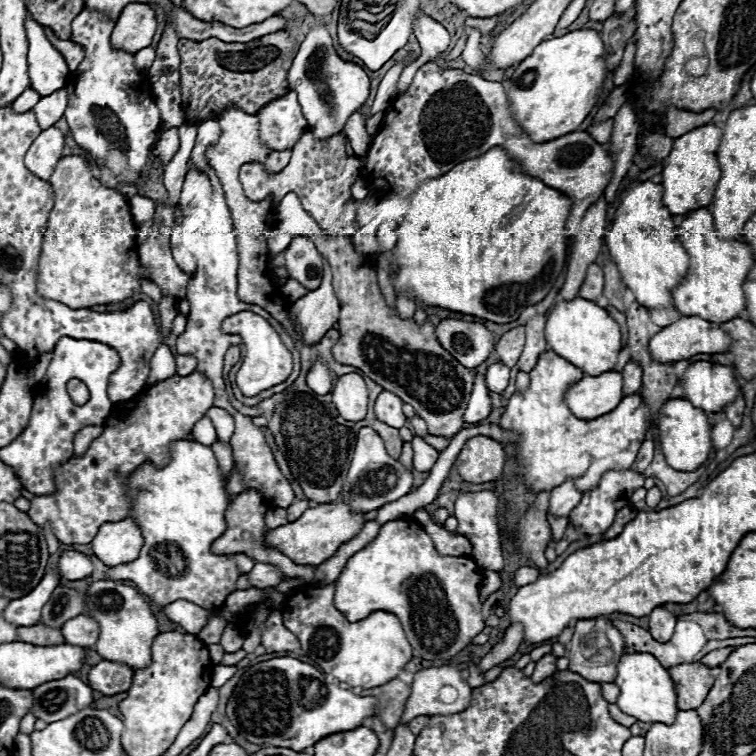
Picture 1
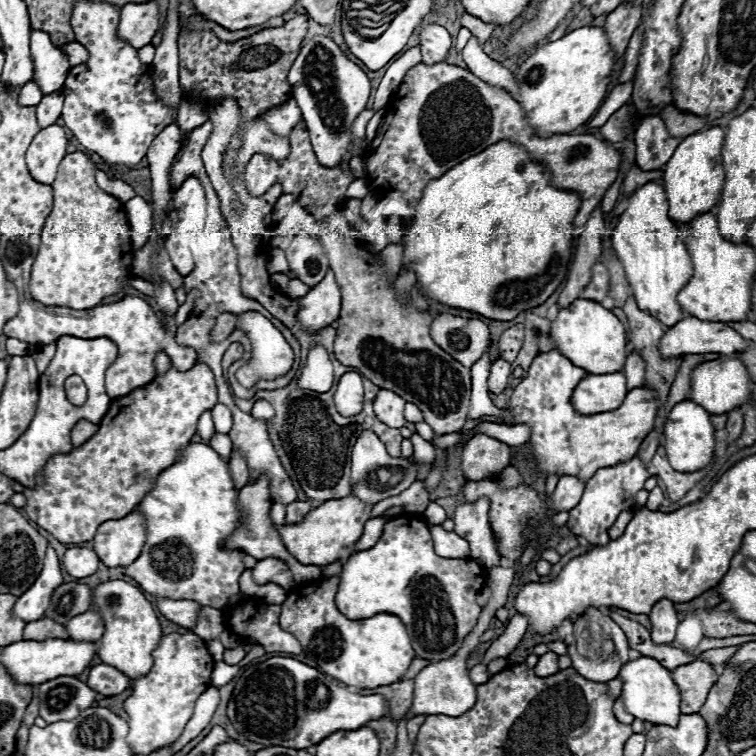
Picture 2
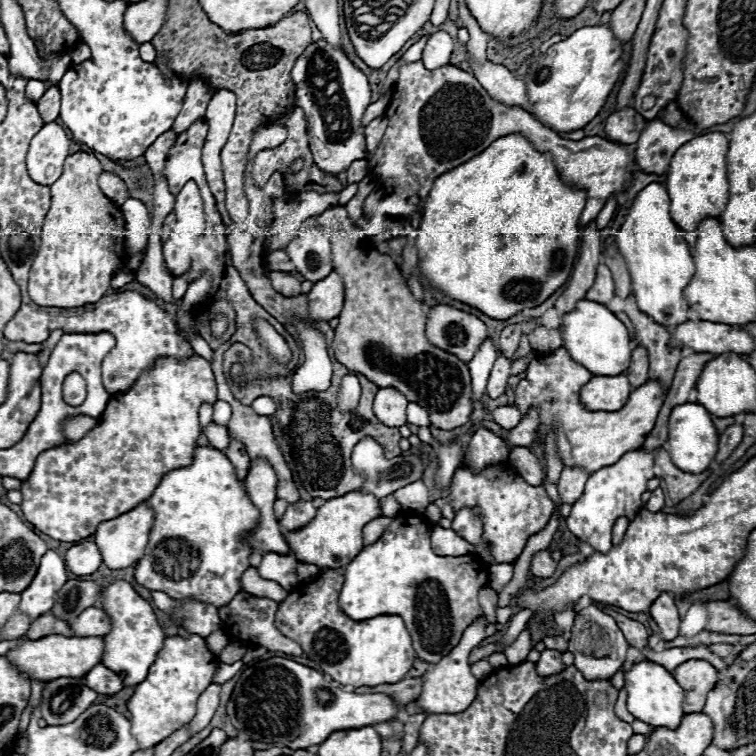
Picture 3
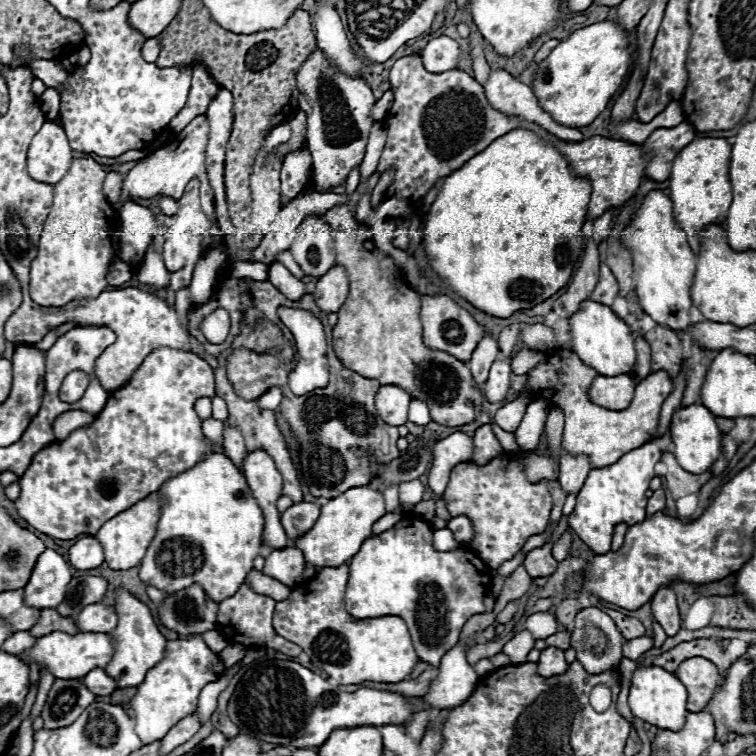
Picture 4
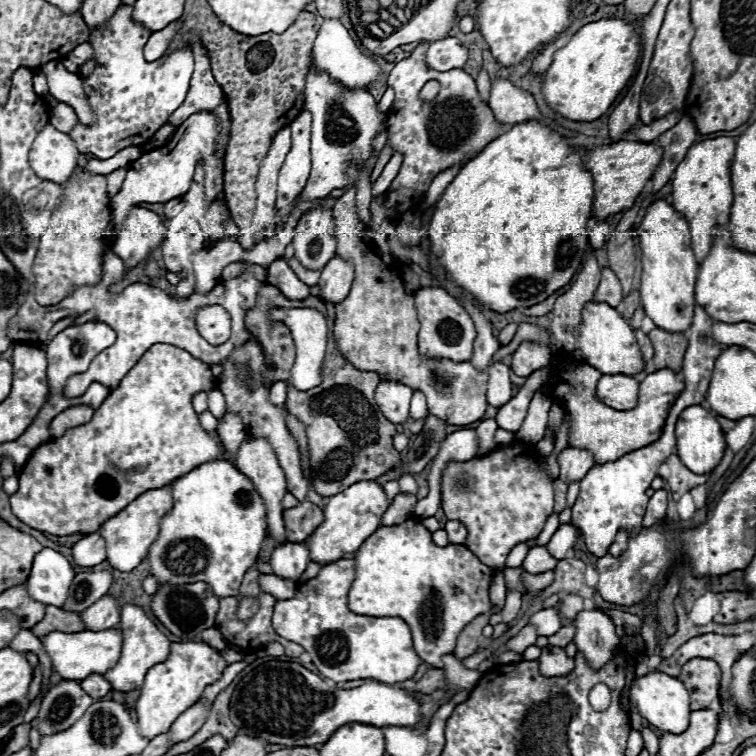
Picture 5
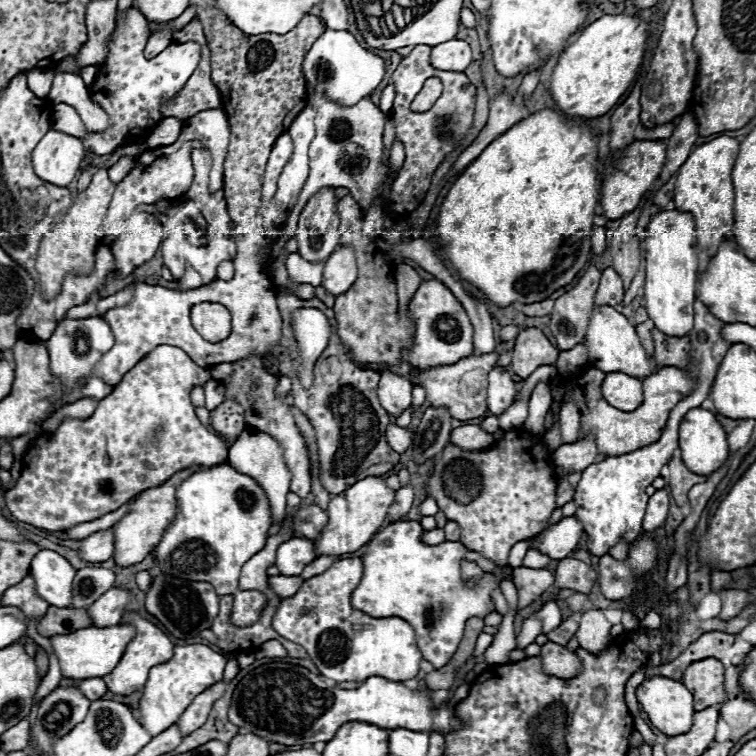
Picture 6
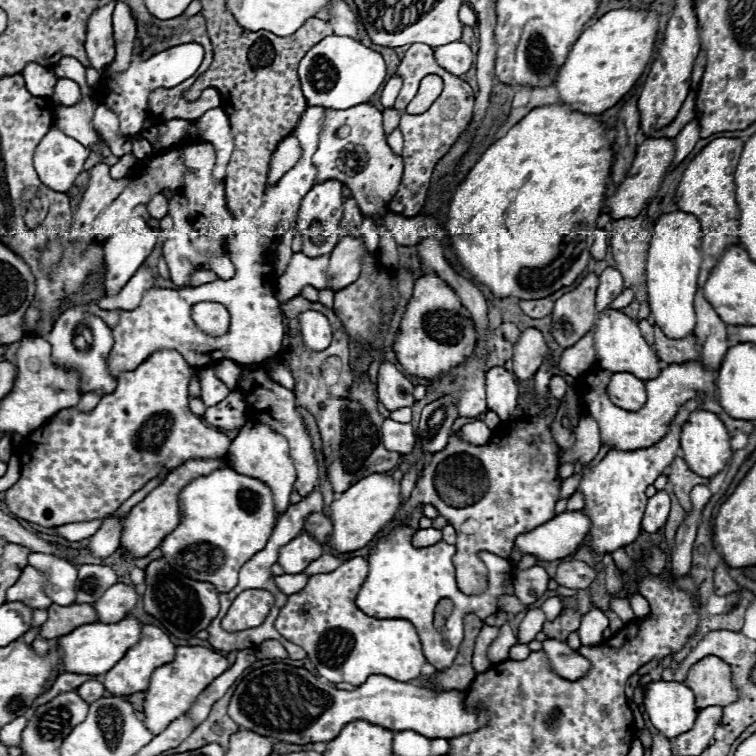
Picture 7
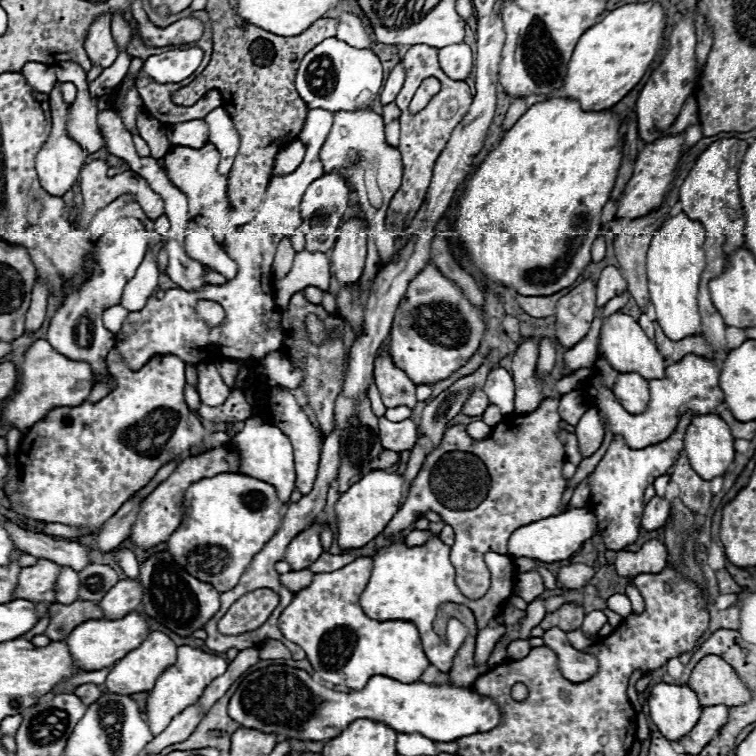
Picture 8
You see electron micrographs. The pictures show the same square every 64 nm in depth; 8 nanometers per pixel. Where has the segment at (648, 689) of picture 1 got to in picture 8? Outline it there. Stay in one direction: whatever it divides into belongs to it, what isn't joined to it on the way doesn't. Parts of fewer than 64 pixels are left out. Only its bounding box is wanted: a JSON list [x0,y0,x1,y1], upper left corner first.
[648,684,702,742]

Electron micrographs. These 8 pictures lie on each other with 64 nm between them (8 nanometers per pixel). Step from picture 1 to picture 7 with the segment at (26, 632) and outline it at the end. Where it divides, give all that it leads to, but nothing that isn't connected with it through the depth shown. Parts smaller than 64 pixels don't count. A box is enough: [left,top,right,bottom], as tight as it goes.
[42,604,98,638]

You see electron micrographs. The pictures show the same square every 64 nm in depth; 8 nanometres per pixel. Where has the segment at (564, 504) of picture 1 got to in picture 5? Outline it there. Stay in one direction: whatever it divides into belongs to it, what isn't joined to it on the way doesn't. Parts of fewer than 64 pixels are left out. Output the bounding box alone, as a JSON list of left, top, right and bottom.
[558,446,596,484]

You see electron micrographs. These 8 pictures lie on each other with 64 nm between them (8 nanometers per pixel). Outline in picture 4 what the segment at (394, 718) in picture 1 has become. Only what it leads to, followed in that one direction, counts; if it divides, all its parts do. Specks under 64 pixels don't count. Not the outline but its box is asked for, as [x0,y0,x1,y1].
[370,670,436,698]

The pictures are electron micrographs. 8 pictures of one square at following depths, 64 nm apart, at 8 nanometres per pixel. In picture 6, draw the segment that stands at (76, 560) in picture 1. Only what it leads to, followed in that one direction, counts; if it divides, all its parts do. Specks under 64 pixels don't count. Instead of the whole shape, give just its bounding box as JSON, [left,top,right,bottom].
[80,528,114,562]

